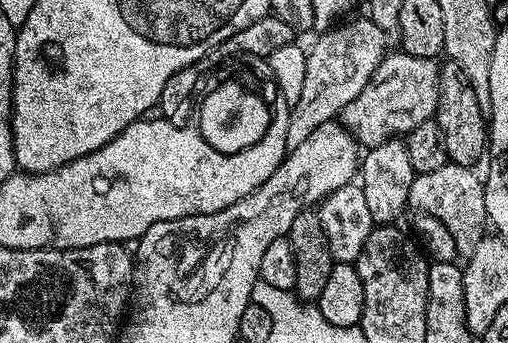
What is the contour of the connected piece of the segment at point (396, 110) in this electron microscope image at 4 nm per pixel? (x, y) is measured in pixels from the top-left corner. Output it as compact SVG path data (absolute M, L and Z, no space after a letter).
M401 50L394 51L383 56L368 86L344 106L340 117L340 122L363 149L375 148L386 140L416 130L420 122L435 119L438 111L439 65L431 58L416 58Z

